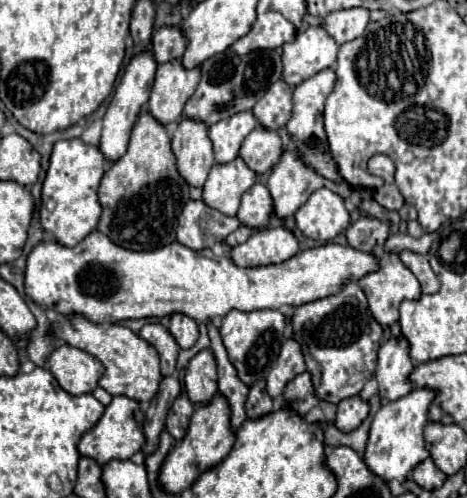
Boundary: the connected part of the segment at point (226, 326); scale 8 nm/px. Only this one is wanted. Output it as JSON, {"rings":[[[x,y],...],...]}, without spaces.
{"rings":[[[261,309],[261,311],[251,311],[251,313],[229,311],[223,317],[223,325],[219,333],[239,379],[247,387],[251,387],[251,383],[257,383],[267,377],[267,371],[273,367],[279,355],[283,337],[291,333],[291,327],[287,323],[287,317],[283,317],[279,311],[273,311],[273,309]]]}

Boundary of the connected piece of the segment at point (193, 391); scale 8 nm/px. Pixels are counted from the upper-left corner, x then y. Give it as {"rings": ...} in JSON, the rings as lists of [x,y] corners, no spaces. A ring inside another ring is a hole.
{"rings":[[[209,349],[199,351],[187,367],[185,391],[193,405],[207,405],[217,393],[217,365]]]}

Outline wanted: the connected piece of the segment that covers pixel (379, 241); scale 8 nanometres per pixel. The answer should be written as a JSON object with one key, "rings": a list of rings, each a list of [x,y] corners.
{"rings":[[[361,217],[347,229],[347,241],[361,251],[377,251],[389,237],[389,221],[377,217]]]}

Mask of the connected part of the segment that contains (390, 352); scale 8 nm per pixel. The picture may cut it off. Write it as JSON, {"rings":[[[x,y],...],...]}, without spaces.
{"rings":[[[391,337],[379,347],[373,377],[377,379],[377,395],[381,401],[401,399],[413,389],[409,383],[411,369],[413,365],[409,359],[409,343],[403,337]]]}

